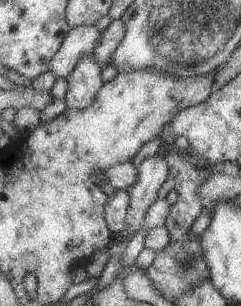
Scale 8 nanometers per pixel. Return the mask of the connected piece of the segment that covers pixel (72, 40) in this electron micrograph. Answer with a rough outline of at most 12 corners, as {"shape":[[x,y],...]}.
{"shape":[[72,27],[51,62],[57,78],[68,78],[83,56],[94,54],[103,31]]}

